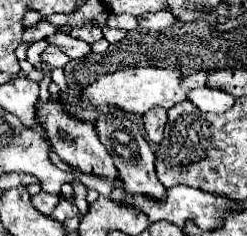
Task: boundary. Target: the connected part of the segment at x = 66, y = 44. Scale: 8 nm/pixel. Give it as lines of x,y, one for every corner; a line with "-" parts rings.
53,33
53,35
45,37
45,41
47,41
49,45
59,47
59,49
61,49
65,55
69,55
71,59
83,59
83,57
87,57
87,55
91,53
91,45
89,45
89,43
85,43
85,41
81,41
81,39
73,39
73,37
67,35
67,33

